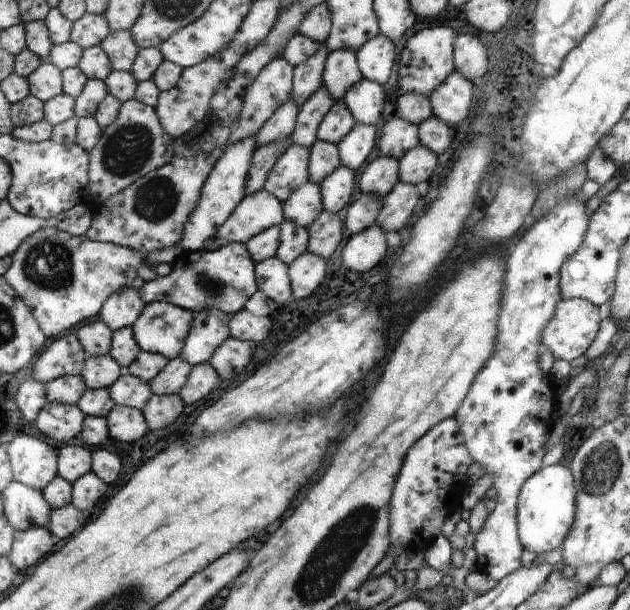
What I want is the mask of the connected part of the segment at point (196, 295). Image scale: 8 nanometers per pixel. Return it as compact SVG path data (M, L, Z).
M233 242L218 249L208 246L201 251L185 249L173 264L173 273L143 283L140 294L147 304L169 302L191 311L196 310L198 314L209 308L220 308L231 317L247 307L247 301L259 291L255 265L248 247L242 243Z

